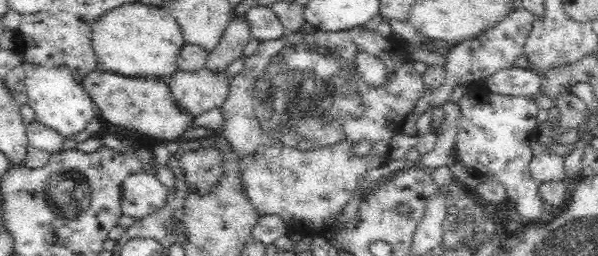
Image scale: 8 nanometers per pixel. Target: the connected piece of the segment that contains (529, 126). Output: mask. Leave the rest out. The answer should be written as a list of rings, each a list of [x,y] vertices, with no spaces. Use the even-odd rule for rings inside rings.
[[[471,85],[458,101],[460,117],[455,148],[461,161],[475,174],[494,177],[507,188],[507,197],[516,203],[526,224],[541,224],[545,201],[538,192],[539,184],[531,176],[528,165],[535,154],[535,146],[529,143],[538,127],[538,105],[533,97],[504,96],[490,93],[482,85]]]

